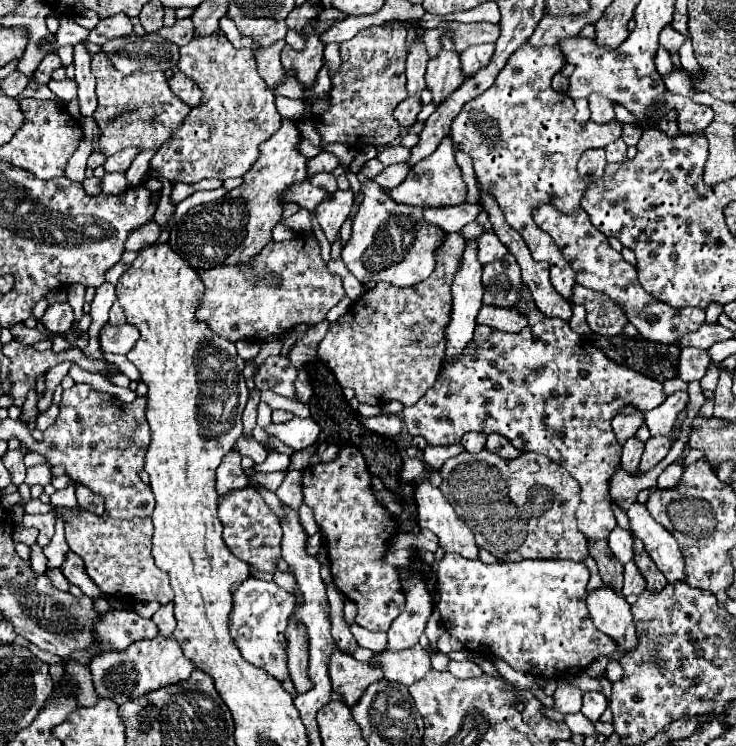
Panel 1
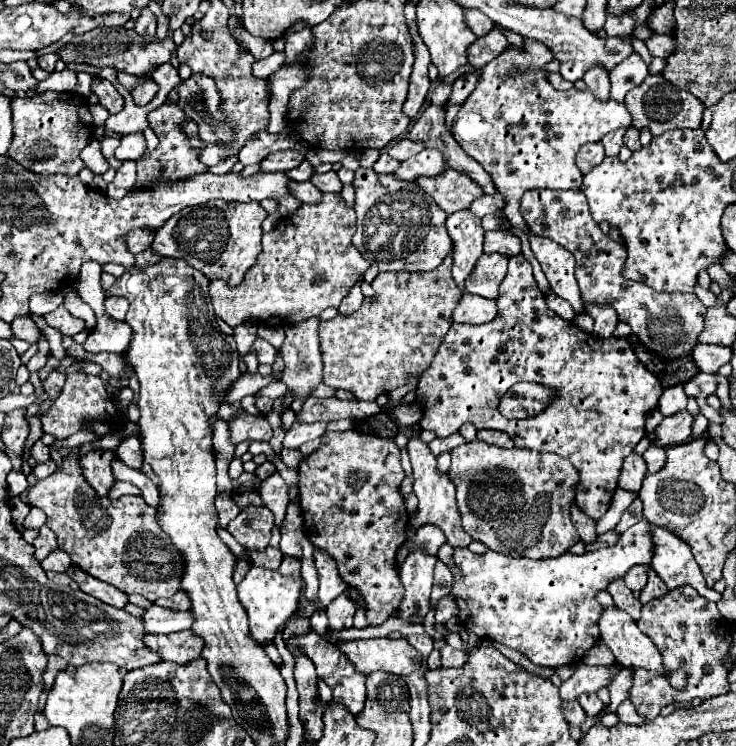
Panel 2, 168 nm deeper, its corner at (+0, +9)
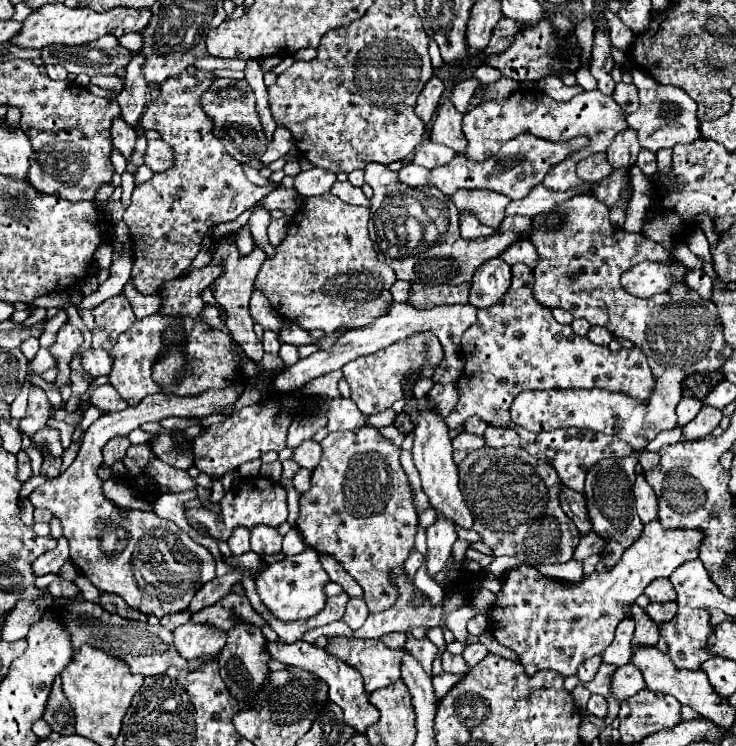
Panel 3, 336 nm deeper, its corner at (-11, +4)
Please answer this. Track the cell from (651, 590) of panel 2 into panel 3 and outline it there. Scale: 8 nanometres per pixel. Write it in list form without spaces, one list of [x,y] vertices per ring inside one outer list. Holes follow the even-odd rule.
[[[666,601],[666,603],[650,603],[646,607],[646,613],[650,615],[650,619],[654,619],[656,623],[664,623],[668,619],[672,619],[676,615],[676,601]]]

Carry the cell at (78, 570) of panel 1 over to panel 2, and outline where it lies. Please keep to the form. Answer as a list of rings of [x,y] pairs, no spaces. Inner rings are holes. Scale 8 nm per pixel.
[[[71,566],[71,568],[67,570],[67,574],[71,576],[71,580],[75,580],[75,582],[79,584],[79,588],[81,588],[83,592],[95,596],[97,600],[103,600],[103,602],[107,602],[107,604],[111,604],[111,606],[117,606],[117,608],[125,608],[125,604],[129,602],[125,592],[121,592],[121,590],[117,590],[115,586],[105,584],[105,582],[101,582],[101,580],[89,576],[89,574],[85,574],[85,572],[83,572],[81,568],[77,568],[77,566]]]

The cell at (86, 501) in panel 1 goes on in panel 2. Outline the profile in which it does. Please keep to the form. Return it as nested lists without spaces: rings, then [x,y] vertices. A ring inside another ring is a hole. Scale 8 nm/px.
[[[91,448],[83,458],[81,458],[81,466],[83,466],[83,476],[85,480],[97,490],[97,494],[107,496],[109,488],[113,486],[115,478],[111,474],[111,460],[115,458],[113,450],[105,450],[105,448]]]

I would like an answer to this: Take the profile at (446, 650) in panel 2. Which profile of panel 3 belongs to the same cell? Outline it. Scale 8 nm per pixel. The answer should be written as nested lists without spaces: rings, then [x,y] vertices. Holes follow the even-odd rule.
[[[448,651],[442,653],[442,667],[448,673],[458,673],[458,675],[466,675],[470,671],[470,665],[464,661],[462,655],[452,655]]]

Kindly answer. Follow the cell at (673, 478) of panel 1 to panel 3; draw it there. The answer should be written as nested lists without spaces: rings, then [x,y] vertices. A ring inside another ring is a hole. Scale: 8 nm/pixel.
[[[642,451],[640,453],[640,465],[644,471],[650,471],[650,469],[656,469],[660,463],[660,455],[658,453],[650,453],[650,451]]]

